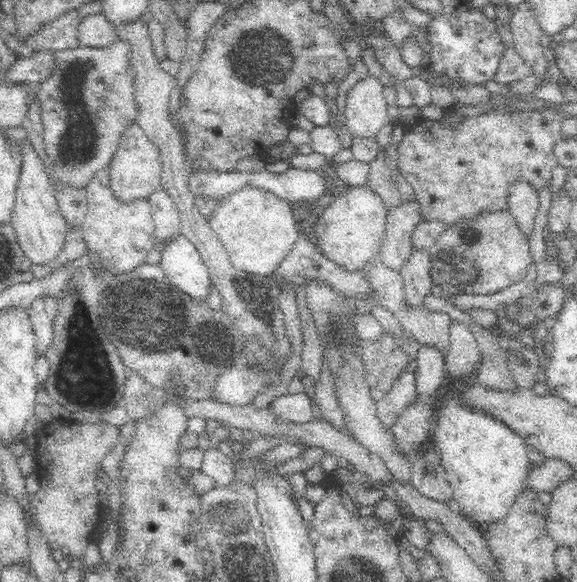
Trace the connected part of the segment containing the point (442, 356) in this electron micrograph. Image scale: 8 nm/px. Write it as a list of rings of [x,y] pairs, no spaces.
[[[419,344],[418,369],[415,372],[418,380],[417,395],[432,395],[438,385],[447,381],[446,355],[449,353],[445,353],[437,345]]]

